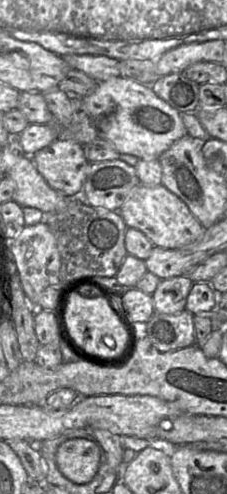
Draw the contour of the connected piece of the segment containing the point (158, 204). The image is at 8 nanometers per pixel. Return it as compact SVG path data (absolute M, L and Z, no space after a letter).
M162 184L136 186L119 209L128 228L141 231L155 247L179 249L201 238L205 228L190 212L187 205Z

